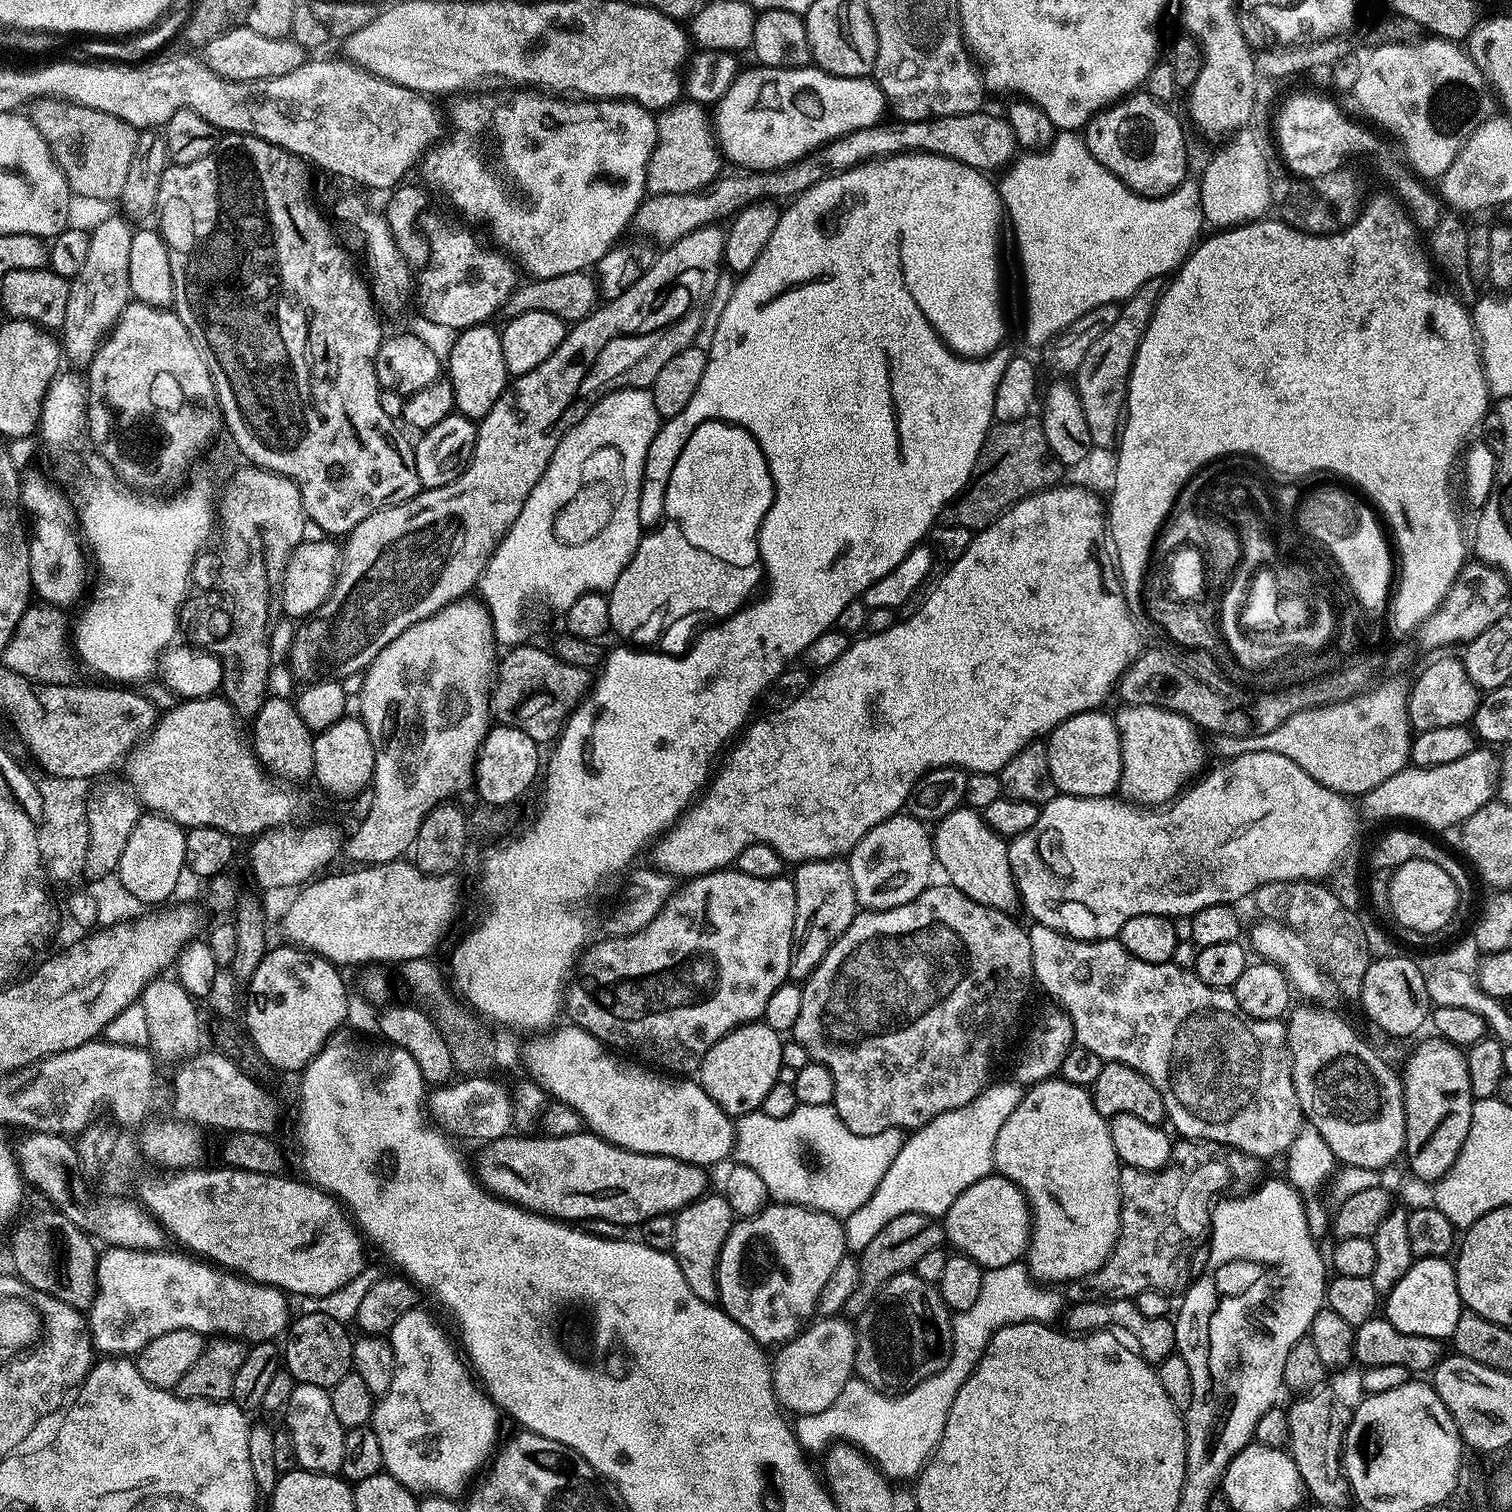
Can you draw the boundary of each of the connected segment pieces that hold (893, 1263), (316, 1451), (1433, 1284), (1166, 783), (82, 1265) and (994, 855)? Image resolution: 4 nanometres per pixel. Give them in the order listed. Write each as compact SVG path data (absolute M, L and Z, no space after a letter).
M902 1214L894 1218L894 1222L886 1222L882 1230L859 1253L858 1259L862 1269L862 1279L858 1290L850 1298L846 1312L849 1317L858 1318L872 1305L876 1295L894 1278L903 1272L913 1271L918 1262L930 1250L941 1247L945 1243L943 1223L935 1216L923 1216L922 1214Z
M297 1384L290 1394L288 1404L282 1410L283 1427L294 1438L294 1454L297 1465L305 1472L317 1472L323 1476L334 1476L342 1466L342 1442L345 1429L334 1414L334 1402L329 1389L322 1386Z
M1425 1256L1413 1262L1402 1274L1402 1278L1386 1293L1382 1304L1383 1319L1388 1320L1394 1330L1402 1330L1402 1334L1407 1336L1425 1336L1441 1342L1447 1341L1454 1334L1454 1326L1458 1326L1461 1311L1455 1267L1447 1259L1438 1256Z
M1133 704L1121 707L1121 709L1121 712L1115 713L1114 716L1116 728L1120 731L1120 745L1122 746L1122 774L1120 775L1119 795L1123 799L1141 806L1167 805L1175 800L1181 789L1201 771L1201 769L1199 770L1200 763L1204 760L1204 752L1200 749L1201 733L1196 725L1191 724L1185 716L1167 712L1164 708Z
M47 1211L32 1212L25 1220L15 1221L11 1229L15 1275L34 1286L34 1290L42 1290L77 1310L87 1310L96 1296L97 1245L84 1229L70 1222L62 1212Z
M967 806L955 808L950 814L946 814L946 818L935 821L931 837L935 863L939 871L940 868L944 871L943 879L947 883L966 894L966 898L974 898L974 902L987 908L997 908L1000 912L1011 913L1012 907L1017 907L1018 893L1012 877L1012 867L1008 861L1008 844L1005 837L999 836L977 809Z

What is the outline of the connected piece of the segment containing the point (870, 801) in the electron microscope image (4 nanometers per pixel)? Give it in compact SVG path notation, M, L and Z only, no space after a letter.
M1057 486L1042 492L1036 492L1032 496L1027 496L1026 499L1018 501L1013 508L1007 508L1007 510L1005 510L990 526L979 529L979 531L973 535L970 546L966 550L966 554L962 554L962 558L958 558L953 564L947 565L943 571L944 577L933 586L932 593L925 598L924 605L922 605L921 608L917 607L908 616L897 619L888 630L883 630L882 633L874 633L872 635L864 634L859 638L853 639L848 645L846 654L842 654L842 658L838 658L838 662L834 662L834 666L817 671L814 679L809 683L808 689L805 690L793 704L779 710L769 711L767 713L769 716L766 717L765 720L753 719L751 723L747 725L746 731L739 737L738 743L727 753L727 756L729 755L728 761L726 761L726 756L726 759L723 761L723 764L725 763L724 766L721 770L719 767L718 774L711 777L710 783L703 795L701 795L699 799L693 803L692 807L672 825L669 831L665 832L664 835L660 837L658 843L655 845L655 848L657 847L657 862L655 861L655 863L659 865L663 871L669 872L671 876L677 878L691 878L694 876L705 876L707 872L719 872L727 869L729 865L738 858L738 854L742 854L742 850L746 850L746 846L750 846L751 844L765 844L774 850L778 850L780 857L792 866L799 866L806 863L807 860L835 860L837 858L847 857L856 843L859 842L872 827L878 826L883 820L897 815L897 813L907 805L908 795L912 793L916 783L918 783L922 777L924 777L924 774L931 768L954 767L962 768L969 774L973 772L994 772L999 774L1006 766L1006 762L1010 762L1010 758L1014 758L1014 754L1018 754L1018 750L1022 750L1026 745L1033 743L1037 738L1047 737L1048 733L1053 732L1053 730L1056 729L1056 726L1062 723L1066 718L1070 718L1074 714L1082 714L1083 712L1091 712L1099 709L1101 705L1103 705L1100 703L1102 703L1111 692L1113 695L1120 677L1124 675L1125 670L1132 665L1132 661L1135 660L1142 651L1140 636L1136 633L1135 622L1132 621L1135 619L1133 613L1128 610L1127 602L1124 601L1124 587L1120 584L1120 577L1116 571L1114 553L1110 547L1110 537L1108 535L1108 526L1106 523L1105 501L1101 499L1097 493L1088 491L1085 488Z

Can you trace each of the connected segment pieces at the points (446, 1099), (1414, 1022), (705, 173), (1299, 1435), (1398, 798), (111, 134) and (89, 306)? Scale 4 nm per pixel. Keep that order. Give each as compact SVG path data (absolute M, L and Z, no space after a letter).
M491 1075L470 1076L457 1079L457 1084L448 1082L443 1086L433 1087L426 1100L427 1107L430 1109L431 1119L435 1121L443 1131L456 1138L461 1136L464 1140L484 1140L483 1142L491 1142L501 1140L504 1136L509 1135L509 1133L513 1131L512 1105L514 1103L514 1096L510 1088L507 1088L504 1084L499 1084L499 1082L494 1079L496 1078L493 1078Z
M1399 954L1394 958L1382 958L1381 960L1373 960L1372 964L1366 970L1366 978L1362 982L1362 990L1360 991L1360 995L1358 997L1359 1003L1364 1003L1364 1012L1369 1016L1370 1019L1373 1020L1374 1023L1377 1024L1378 1027L1381 1028L1384 1032L1389 1032L1392 1036L1412 1036L1416 1031L1419 1030L1423 1024L1426 1024L1426 1021L1430 1016L1430 1001L1428 999L1427 994L1427 979L1425 973L1420 973L1420 968L1415 964L1412 960L1407 960L1404 954Z
M688 98L656 116L656 145L654 154L650 154L650 162L646 166L646 189L651 195L702 192L716 183L721 175L720 164L722 165L722 153L714 131L714 120L705 105Z
M1308 1390L1301 1400L1287 1405L1288 1422L1287 1451L1298 1474L1303 1491L1308 1492L1320 1504L1340 1504L1349 1499L1348 1480L1342 1475L1342 1449L1344 1447L1344 1431L1348 1429L1350 1408L1347 1408L1332 1392Z
M1478 746L1470 754L1443 766L1409 766L1364 794L1362 803L1374 820L1406 818L1428 828L1452 828L1489 803L1498 792L1501 759L1491 747Z
M37 100L31 105L30 118L48 143L56 164L64 172L68 187L84 200L119 201L126 173L134 159L134 146L140 132L122 118L102 110L71 104L65 100Z
M123 215L120 216L108 216L96 229L91 229L86 263L70 280L70 298L66 298L66 318L62 329L62 352L80 366L87 366L92 361L100 348L100 341L132 300L130 242L134 228L127 224L129 221Z

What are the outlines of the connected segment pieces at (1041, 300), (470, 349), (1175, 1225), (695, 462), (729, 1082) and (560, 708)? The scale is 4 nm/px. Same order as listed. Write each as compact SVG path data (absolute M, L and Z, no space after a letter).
M1072 130L1057 131L1047 148L1017 155L1004 174L998 180L998 191L1007 223L1012 223L1020 276L1024 279L1024 340L1036 350L1043 349L1090 310L1123 305L1146 282L1175 273L1201 239L1200 231L1206 228L1200 186L1195 179L1185 180L1162 198L1139 196L1110 174L1090 154L1083 135Z
M491 323L475 324L459 333L446 361L446 378L452 384L456 403L455 411L471 420L481 421L498 402L498 398L510 383L506 370L506 358L502 358L500 333Z
M1177 1141L1173 1145L1172 1163L1158 1173L1137 1168L1120 1170L1120 1233L1107 1262L1090 1276L1073 1280L1063 1289L1065 1301L1081 1304L1087 1300L1131 1300L1143 1292L1183 1293L1186 1273L1193 1251L1203 1245L1211 1231L1212 1200L1228 1195L1247 1195L1259 1183L1259 1161L1253 1156L1208 1141Z
M708 420L690 434L677 462L669 469L663 498L664 513L669 521L679 525L686 540L696 549L726 565L750 568L759 561L761 522L773 504L774 492L773 478L757 440L740 425Z
M765 1022L744 1024L727 1032L706 1054L700 1063L698 1083L702 1090L722 1111L739 1118L757 1111L762 1106L770 1086L774 1086L782 1073L782 1037Z
M512 646L508 652L499 657L494 668L494 679L490 685L490 695L488 697L488 710L491 719L496 724L509 724L515 728L520 728L530 738L534 738L537 744L544 746L546 742L555 741L560 735L562 725L571 716L577 704L588 695L590 691L590 672L587 668L570 666L562 662L557 656L552 655L547 647L528 648L529 646Z

